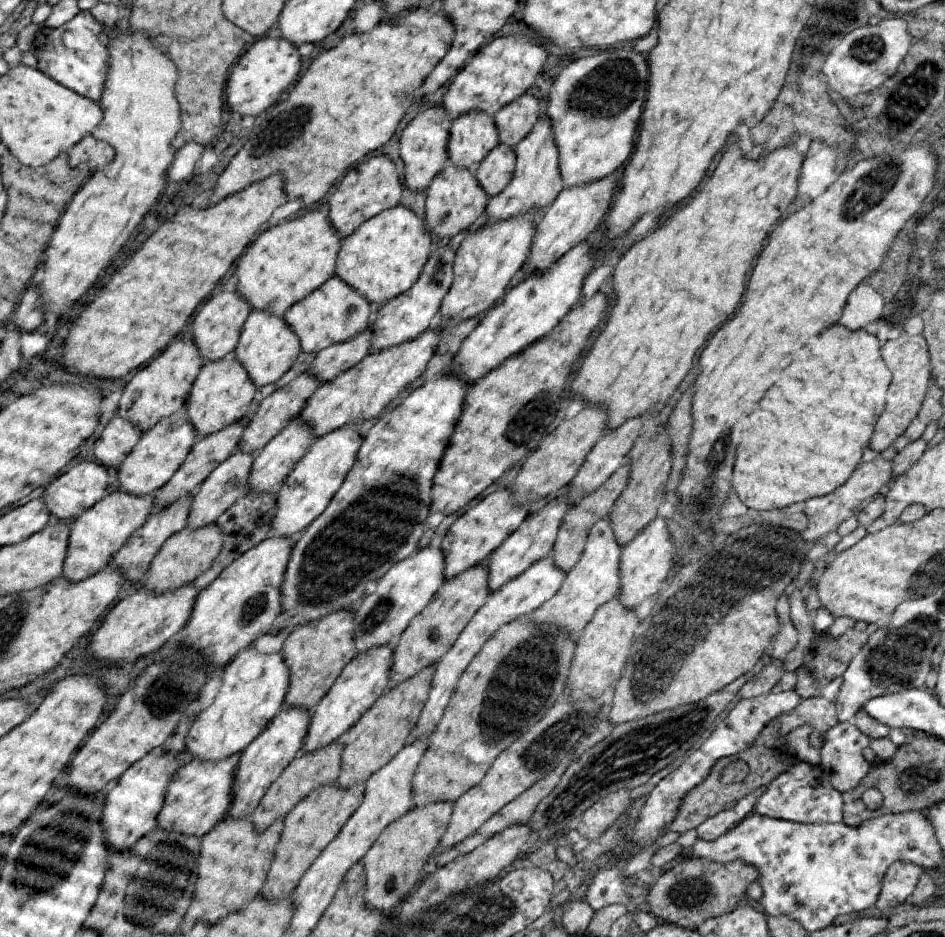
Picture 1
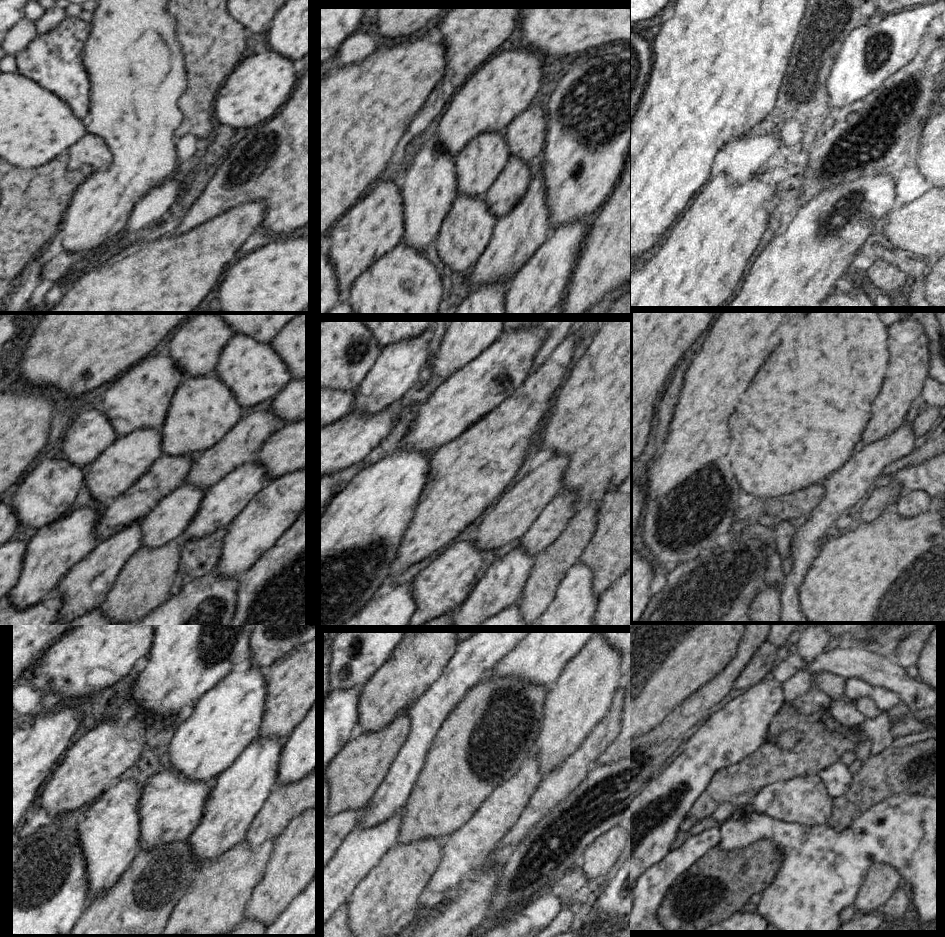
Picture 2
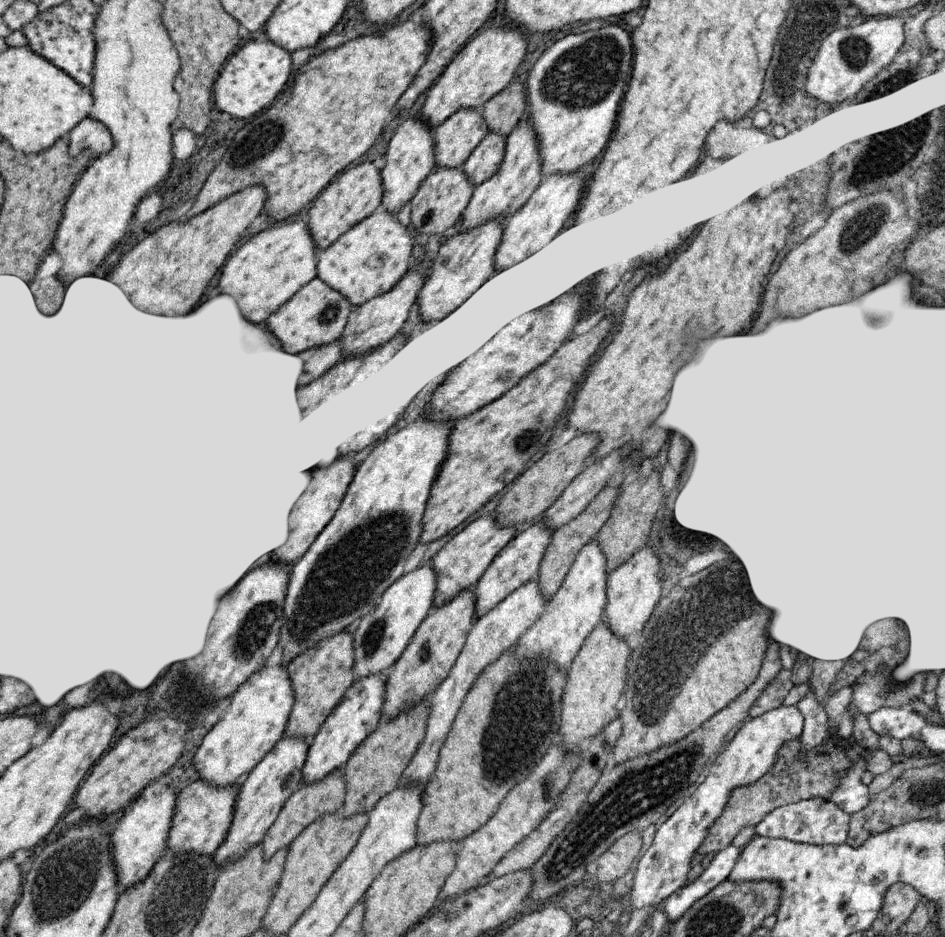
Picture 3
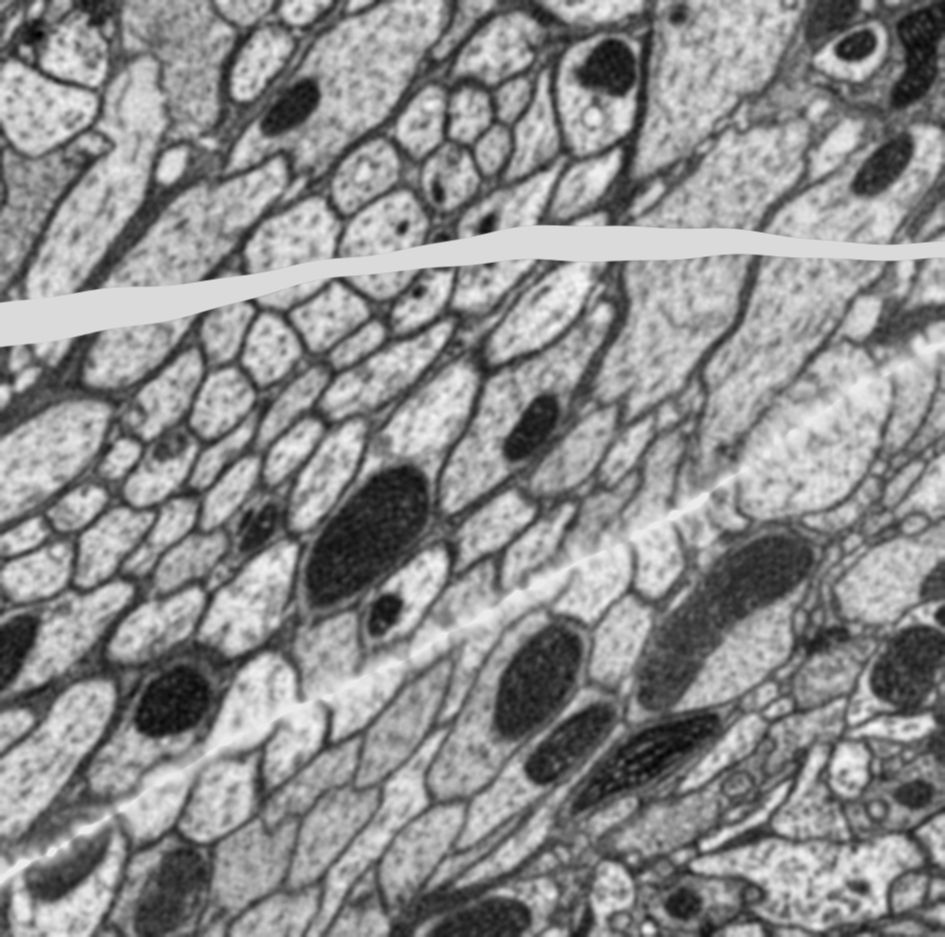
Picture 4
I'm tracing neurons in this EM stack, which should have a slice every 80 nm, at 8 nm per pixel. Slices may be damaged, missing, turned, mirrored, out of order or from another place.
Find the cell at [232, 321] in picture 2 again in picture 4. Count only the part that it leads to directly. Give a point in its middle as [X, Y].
[291, 246]

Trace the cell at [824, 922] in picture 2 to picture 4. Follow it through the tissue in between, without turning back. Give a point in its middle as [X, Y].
[817, 885]

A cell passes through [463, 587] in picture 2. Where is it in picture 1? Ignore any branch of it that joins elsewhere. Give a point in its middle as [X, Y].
[468, 542]

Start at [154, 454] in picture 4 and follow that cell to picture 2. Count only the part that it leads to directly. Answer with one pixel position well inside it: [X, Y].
[126, 461]

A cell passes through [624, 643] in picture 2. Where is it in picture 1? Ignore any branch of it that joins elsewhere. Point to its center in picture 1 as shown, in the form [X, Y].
[644, 564]

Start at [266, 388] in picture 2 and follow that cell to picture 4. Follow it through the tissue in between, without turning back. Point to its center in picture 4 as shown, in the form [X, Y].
[270, 350]

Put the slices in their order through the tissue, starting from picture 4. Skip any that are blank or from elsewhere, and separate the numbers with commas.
4, 1, 3, 2

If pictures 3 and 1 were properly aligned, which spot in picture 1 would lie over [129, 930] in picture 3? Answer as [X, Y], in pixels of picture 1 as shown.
[104, 921]

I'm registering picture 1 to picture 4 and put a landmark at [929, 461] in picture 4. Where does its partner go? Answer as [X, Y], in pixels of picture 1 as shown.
[923, 452]

